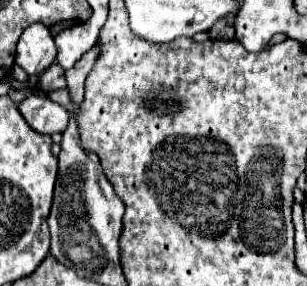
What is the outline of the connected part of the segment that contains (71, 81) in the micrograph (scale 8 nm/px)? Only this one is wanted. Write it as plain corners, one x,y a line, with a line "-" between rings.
94,44
70,70
66,70
68,90
70,90
74,102
80,102
80,98
82,98
82,94
84,94
84,80
86,80
88,72
92,70
92,66
96,64
100,52
102,52
102,46
100,46
100,44

